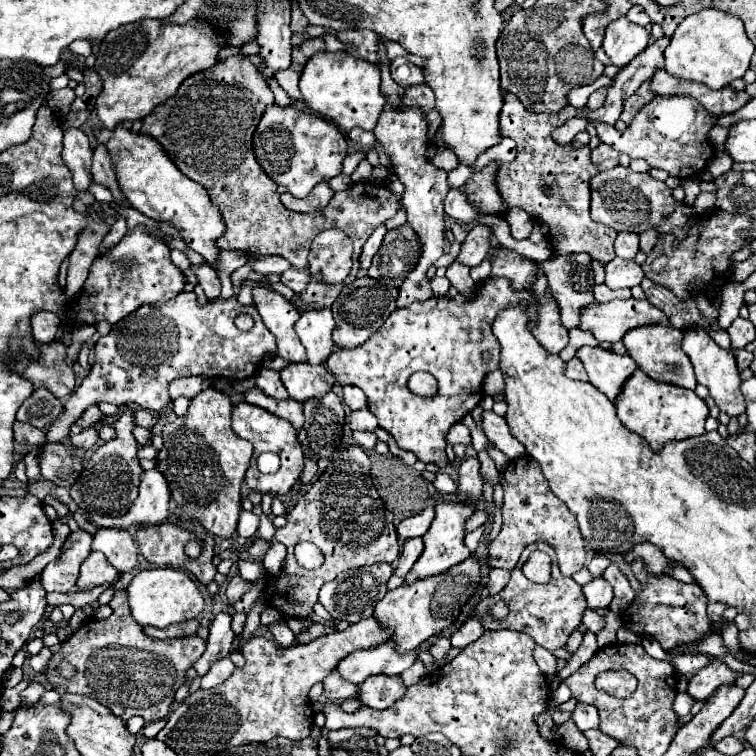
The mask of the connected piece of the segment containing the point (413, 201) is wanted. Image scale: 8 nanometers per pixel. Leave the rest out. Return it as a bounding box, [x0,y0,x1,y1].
[374,105,450,307]

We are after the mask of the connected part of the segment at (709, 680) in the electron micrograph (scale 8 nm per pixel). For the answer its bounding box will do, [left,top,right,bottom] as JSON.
[688,661,736,701]

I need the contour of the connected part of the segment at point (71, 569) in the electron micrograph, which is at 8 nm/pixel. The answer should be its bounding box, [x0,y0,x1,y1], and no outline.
[40,531,92,593]

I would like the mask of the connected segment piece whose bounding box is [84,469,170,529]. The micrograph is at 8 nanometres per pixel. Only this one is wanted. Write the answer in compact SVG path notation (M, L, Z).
M150 469L140 475L138 499L132 503L130 511L124 517L100 517L92 513L84 515L88 515L88 519L98 527L128 529L130 525L160 525L168 519L168 509L170 509L168 483L158 469Z

